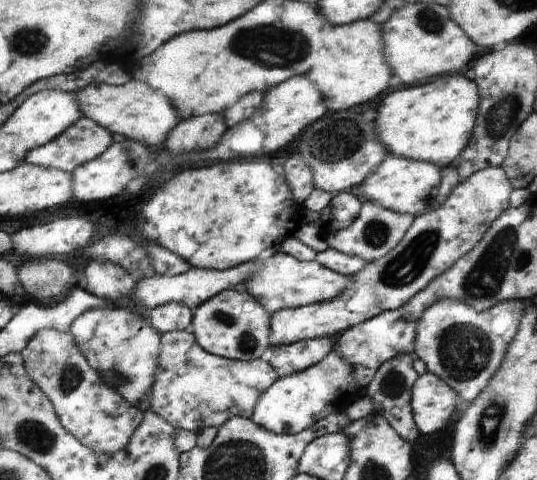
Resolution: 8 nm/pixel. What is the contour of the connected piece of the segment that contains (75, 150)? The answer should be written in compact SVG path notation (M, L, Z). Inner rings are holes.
M83 116L73 126L67 128L62 135L59 135L57 139L50 140L42 147L30 151L26 156L25 163L73 172L74 168L82 167L83 164L90 163L91 160L98 159L99 156L105 154L113 146L111 142L113 140L111 140L111 134L109 134L107 128L103 128L101 124L91 120L91 118Z

